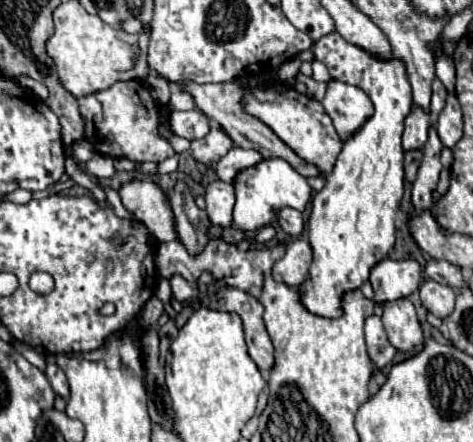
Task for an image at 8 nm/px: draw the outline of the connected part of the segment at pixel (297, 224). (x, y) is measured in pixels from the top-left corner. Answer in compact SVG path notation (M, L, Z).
M282 207L282 209L278 209L278 211L276 211L276 221L278 221L280 227L282 227L288 235L292 235L292 237L296 237L296 235L300 235L300 233L304 231L302 213L296 211L296 209L292 209L292 207Z

